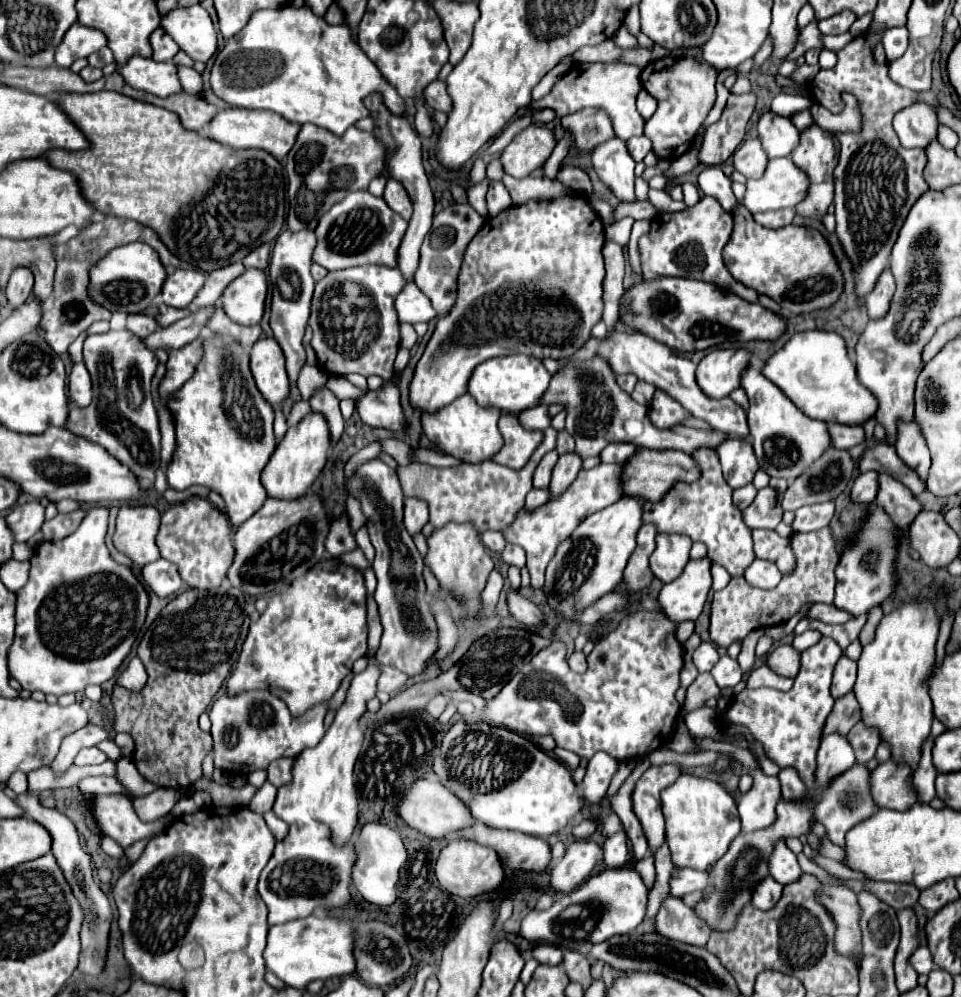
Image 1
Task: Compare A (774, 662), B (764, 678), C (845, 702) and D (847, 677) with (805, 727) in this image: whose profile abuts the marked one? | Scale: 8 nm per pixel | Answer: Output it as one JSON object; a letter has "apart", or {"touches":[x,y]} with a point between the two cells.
{"A":{"touches":[799,664]},"B":{"touches":[772,687]},"C":{"touches":[826,718]},"D":{"touches":[832,677]}}

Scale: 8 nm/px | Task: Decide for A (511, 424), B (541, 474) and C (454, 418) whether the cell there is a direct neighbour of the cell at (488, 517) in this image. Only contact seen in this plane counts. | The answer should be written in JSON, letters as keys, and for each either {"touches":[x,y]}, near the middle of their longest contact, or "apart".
{"A":{"touches":[528,459]},"B":{"touches":[537,465]},"C":{"touches":[477,462]}}

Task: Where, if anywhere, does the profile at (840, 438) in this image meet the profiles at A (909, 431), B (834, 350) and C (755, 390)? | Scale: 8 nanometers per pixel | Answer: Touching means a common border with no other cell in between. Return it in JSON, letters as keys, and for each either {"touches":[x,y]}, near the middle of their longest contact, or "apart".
{"A":"apart","B":{"touches":[844,423]},"C":{"touches":[829,434]}}

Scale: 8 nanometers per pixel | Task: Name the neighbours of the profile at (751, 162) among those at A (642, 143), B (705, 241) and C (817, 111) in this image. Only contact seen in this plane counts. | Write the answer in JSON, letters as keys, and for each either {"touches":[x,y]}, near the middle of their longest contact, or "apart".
{"A":"apart","B":"apart","C":"apart"}

